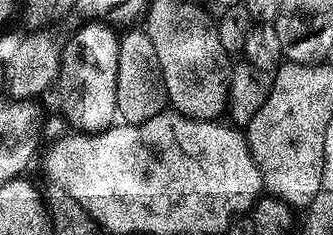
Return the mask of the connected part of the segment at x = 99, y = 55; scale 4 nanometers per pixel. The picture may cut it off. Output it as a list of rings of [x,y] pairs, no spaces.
[[[85,22],[77,33],[70,35],[62,52],[61,71],[55,83],[56,91],[61,91],[61,110],[66,125],[81,134],[92,134],[102,131],[118,119],[115,102],[115,78],[119,70],[118,33],[113,33],[105,22]]]

